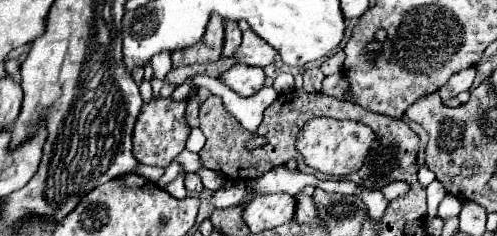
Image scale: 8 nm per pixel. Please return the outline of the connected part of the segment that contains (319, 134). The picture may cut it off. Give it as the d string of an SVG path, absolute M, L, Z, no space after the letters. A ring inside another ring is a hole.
M329 117L309 119L297 133L297 151L301 153L305 165L327 175L349 175L355 173L365 161L369 147L373 143L373 131L357 121L337 121Z

